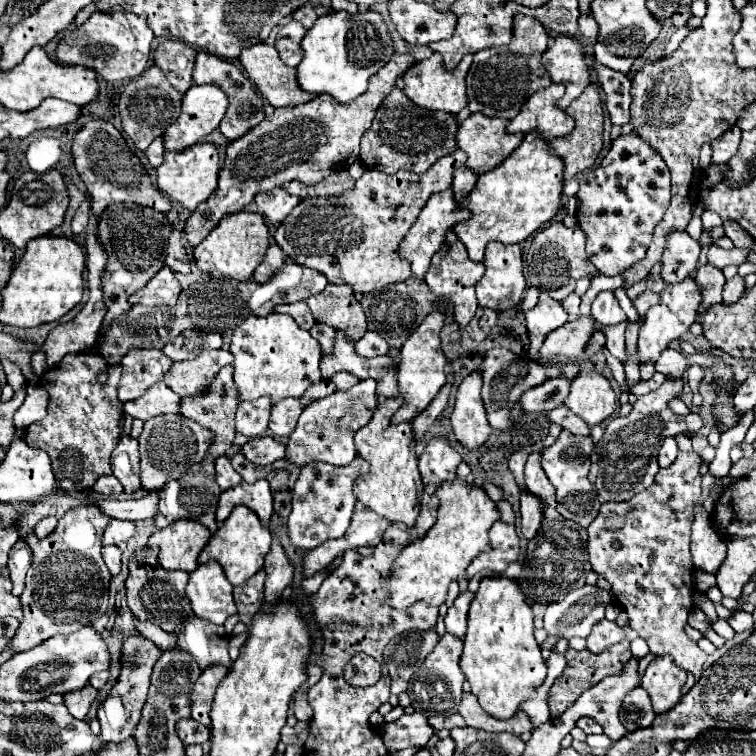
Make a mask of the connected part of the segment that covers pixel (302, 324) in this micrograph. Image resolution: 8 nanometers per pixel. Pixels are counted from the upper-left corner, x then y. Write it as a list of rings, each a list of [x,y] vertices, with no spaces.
[[[295,302],[295,304],[287,304],[287,306],[279,306],[279,308],[275,308],[275,312],[287,312],[289,316],[293,316],[297,320],[299,328],[303,328],[303,330],[311,330],[311,326],[315,324],[315,318],[311,316],[307,302]]]

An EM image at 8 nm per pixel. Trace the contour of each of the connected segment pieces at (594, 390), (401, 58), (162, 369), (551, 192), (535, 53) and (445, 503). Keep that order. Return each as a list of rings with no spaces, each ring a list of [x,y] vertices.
[[[581,370],[571,382],[571,392],[565,404],[593,426],[605,422],[617,410],[617,394],[603,374]]]
[[[395,54],[375,76],[371,76],[369,88],[363,96],[347,104],[339,104],[331,100],[331,96],[321,94],[301,106],[275,108],[275,112],[267,114],[259,126],[251,128],[239,140],[229,142],[227,158],[219,172],[217,190],[209,196],[207,202],[199,204],[199,208],[189,216],[185,224],[189,244],[201,244],[223,216],[249,206],[257,190],[285,186],[291,180],[299,180],[303,184],[317,184],[329,174],[347,170],[353,162],[357,162],[359,140],[371,128],[379,104],[395,88],[397,78],[403,76],[413,64],[415,58],[411,54]]]
[[[131,350],[121,366],[123,376],[119,384],[119,400],[129,402],[139,398],[149,386],[163,380],[173,360],[169,360],[161,350]]]
[[[529,132],[521,146],[505,162],[501,162],[495,170],[481,174],[475,190],[463,200],[463,208],[471,210],[471,218],[453,228],[465,244],[469,258],[481,262],[485,246],[491,240],[503,244],[523,242],[545,222],[555,218],[561,210],[563,168],[563,160],[551,154],[543,136],[539,136],[539,132]]]
[[[517,14],[513,20],[515,28],[509,46],[487,48],[475,54],[475,60],[467,74],[467,108],[471,112],[483,112],[487,116],[511,120],[519,114],[521,106],[533,92],[551,84],[551,76],[547,76],[547,70],[541,64],[541,56],[547,50],[549,40],[545,26],[537,18],[523,14]]]
[[[455,478],[443,482],[437,496],[441,506],[435,526],[423,538],[405,546],[393,564],[393,574],[389,578],[391,598],[387,600],[393,608],[407,608],[417,600],[441,606],[447,600],[449,584],[465,574],[473,558],[491,548],[487,532],[491,524],[499,520],[499,510],[481,484],[467,478]]]

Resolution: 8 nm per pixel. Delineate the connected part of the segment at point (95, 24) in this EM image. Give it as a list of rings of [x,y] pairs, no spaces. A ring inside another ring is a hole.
[[[115,10],[109,14],[95,12],[91,18],[81,24],[73,34],[63,36],[61,44],[57,46],[57,58],[63,64],[79,64],[85,68],[93,68],[101,78],[109,82],[137,78],[143,74],[149,62],[153,32],[147,26],[145,18],[137,14],[129,14],[125,10]]]

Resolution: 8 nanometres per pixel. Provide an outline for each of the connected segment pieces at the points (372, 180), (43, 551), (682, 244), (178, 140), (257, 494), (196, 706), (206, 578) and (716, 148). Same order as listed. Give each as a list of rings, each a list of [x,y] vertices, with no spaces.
[[[455,150],[439,158],[425,174],[399,170],[389,176],[379,170],[367,170],[353,190],[337,196],[305,198],[279,224],[275,232],[277,244],[285,254],[319,270],[331,284],[349,284],[355,294],[365,294],[387,284],[403,282],[411,276],[411,264],[399,260],[399,242],[417,220],[429,196],[451,188],[453,170],[467,162],[467,154]]]
[[[77,506],[65,512],[53,534],[35,542],[33,564],[27,570],[27,586],[21,594],[25,618],[11,640],[17,652],[31,650],[57,634],[73,634],[107,612],[111,574],[101,558],[101,536],[109,520],[95,506]]]
[[[687,232],[667,234],[667,248],[663,254],[661,278],[667,284],[677,284],[691,272],[695,272],[701,244],[693,240]]]
[[[193,86],[183,96],[181,116],[165,130],[165,150],[185,150],[219,128],[229,100],[219,86]]]
[[[257,480],[255,484],[241,482],[235,488],[225,490],[219,498],[217,522],[227,520],[231,510],[239,504],[251,508],[261,518],[263,524],[269,522],[273,516],[273,498],[271,498],[271,490],[269,490],[269,482],[267,480]]]
[[[213,664],[211,668],[203,670],[201,678],[197,680],[195,688],[193,688],[193,694],[191,694],[191,718],[209,726],[211,720],[209,720],[209,710],[211,710],[211,704],[213,704],[213,696],[215,696],[215,690],[221,682],[221,678],[227,674],[229,670],[223,668],[223,664]]]
[[[215,560],[201,564],[189,574],[185,592],[191,600],[193,612],[213,624],[223,624],[229,616],[237,614],[233,586],[225,578],[221,564]]]
[[[735,126],[735,128],[729,128],[719,140],[713,140],[713,156],[711,156],[711,164],[725,164],[729,162],[729,158],[737,152],[737,146],[739,146],[739,140],[741,140],[741,130]]]

